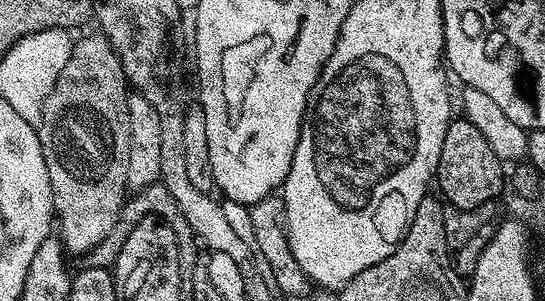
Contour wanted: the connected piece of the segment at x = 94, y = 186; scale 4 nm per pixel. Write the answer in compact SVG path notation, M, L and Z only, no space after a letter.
M96 36L96 38L83 38L74 43L71 48L69 61L66 62L65 68L61 68L61 76L57 76L57 84L53 84L53 92L43 105L43 115L37 127L39 131L39 143L41 152L45 156L45 168L49 172L49 184L53 192L53 204L55 205L55 218L57 219L57 237L63 241L63 249L68 255L84 256L94 250L107 236L115 229L118 222L119 213L123 208L127 189L127 173L129 172L129 108L127 100L129 97L129 83L121 60L117 52L107 43L106 38Z

